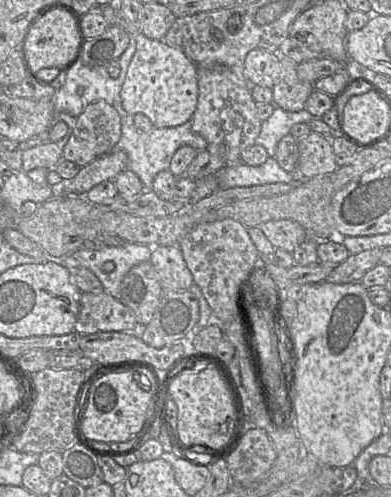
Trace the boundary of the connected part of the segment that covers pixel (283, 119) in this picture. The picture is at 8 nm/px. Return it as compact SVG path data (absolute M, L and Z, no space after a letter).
M276 106L272 115L266 120L262 121L261 132L258 138L256 139L256 143L263 146L266 149L269 157L274 157L276 153L277 144L284 136L286 136L291 132L291 128L295 124L309 123L314 119L321 119L321 118L316 118L306 109L299 112L289 112L283 110L279 106Z

